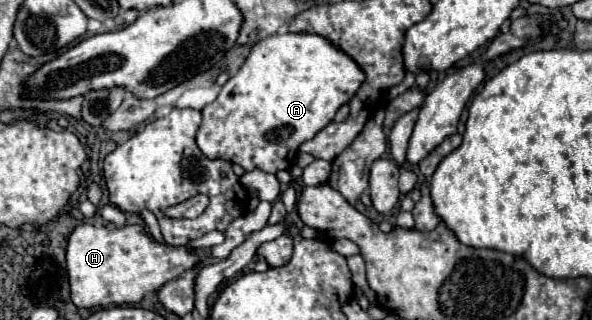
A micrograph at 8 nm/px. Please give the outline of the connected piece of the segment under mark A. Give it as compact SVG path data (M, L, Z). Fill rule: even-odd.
M291 32L269 36L251 48L245 64L223 84L217 100L201 110L203 122L197 132L197 146L207 158L229 160L243 170L255 166L271 174L277 170L289 170L295 164L299 146L323 130L333 120L335 112L353 98L361 84L363 70L359 70L343 50L331 46L327 38L319 38L319 34Z

